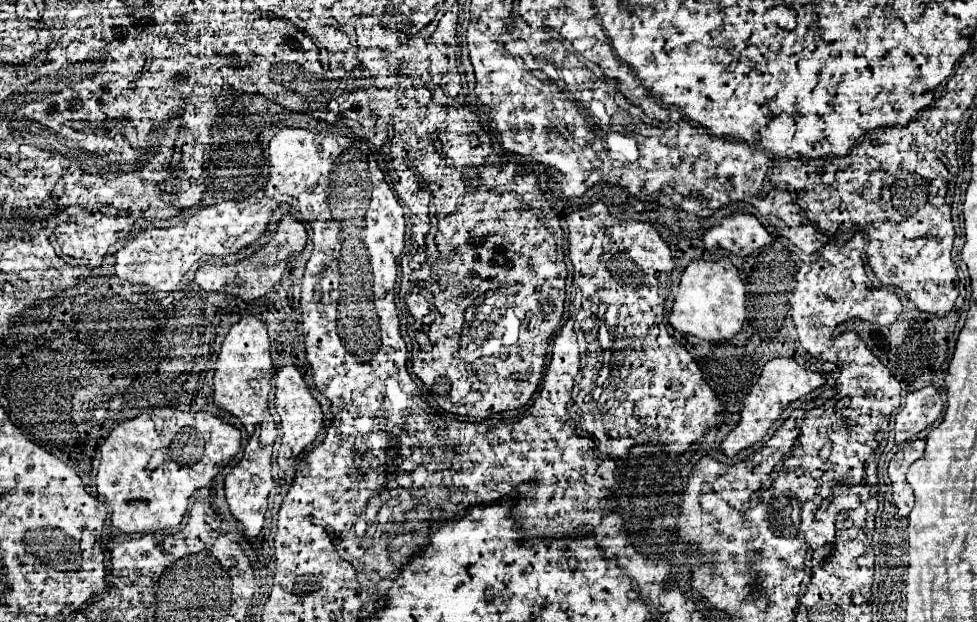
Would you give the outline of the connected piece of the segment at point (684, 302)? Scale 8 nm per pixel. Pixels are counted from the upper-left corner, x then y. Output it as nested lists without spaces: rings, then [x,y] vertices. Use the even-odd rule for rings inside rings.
[[[722,257],[718,261],[690,261],[680,277],[668,323],[680,333],[690,333],[704,341],[730,341],[742,329],[744,319],[744,283],[732,261],[728,257]]]

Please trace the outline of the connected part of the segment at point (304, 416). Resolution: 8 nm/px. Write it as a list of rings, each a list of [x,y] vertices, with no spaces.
[[[286,363],[282,369],[276,373],[276,411],[280,415],[280,425],[282,425],[282,447],[278,453],[278,465],[280,469],[288,469],[296,457],[316,439],[316,435],[322,429],[322,409],[320,403],[312,397],[312,391],[302,379],[302,373],[298,371],[296,365]]]

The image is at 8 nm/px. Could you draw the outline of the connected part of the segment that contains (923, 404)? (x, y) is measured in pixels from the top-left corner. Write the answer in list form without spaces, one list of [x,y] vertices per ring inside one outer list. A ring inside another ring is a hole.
[[[922,387],[920,391],[910,393],[894,419],[896,441],[900,443],[916,437],[916,433],[920,433],[924,427],[932,425],[938,419],[940,411],[942,411],[942,399],[938,389]]]

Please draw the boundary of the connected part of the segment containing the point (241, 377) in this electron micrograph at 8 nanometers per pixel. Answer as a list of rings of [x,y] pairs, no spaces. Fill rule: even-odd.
[[[244,315],[228,331],[220,355],[216,359],[214,403],[234,413],[242,421],[246,431],[252,435],[256,423],[272,421],[270,407],[268,407],[270,379],[272,379],[272,359],[270,359],[270,339],[268,339],[266,325],[254,315]]]

